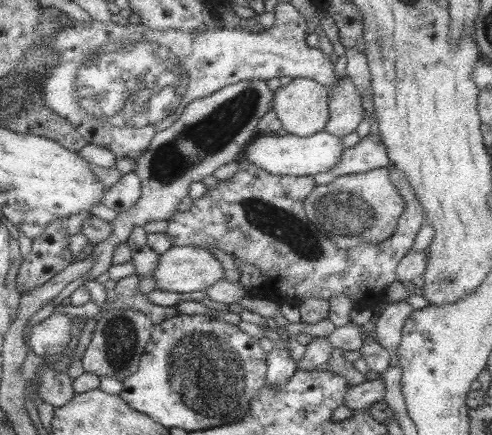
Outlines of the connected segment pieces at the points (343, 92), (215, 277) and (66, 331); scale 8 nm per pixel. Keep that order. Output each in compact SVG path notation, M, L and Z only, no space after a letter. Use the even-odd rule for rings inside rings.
M344 76L328 88L329 120L325 132L342 139L354 133L364 118L362 98L352 79Z
M172 246L164 254L159 255L158 265L152 273L156 280L156 290L164 292L200 292L225 278L223 267L219 260L200 246Z
M54 311L46 320L34 325L30 332L29 350L36 356L56 356L65 352L70 342L72 319L66 313Z

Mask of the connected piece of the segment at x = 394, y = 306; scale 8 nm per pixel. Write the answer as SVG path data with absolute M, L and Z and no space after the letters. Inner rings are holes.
M406 300L392 302L382 310L375 322L375 339L380 346L396 353L402 341L402 327L413 310Z

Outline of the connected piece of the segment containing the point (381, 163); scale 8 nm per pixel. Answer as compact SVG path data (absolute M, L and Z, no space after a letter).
M369 135L355 146L344 150L334 169L313 176L317 185L326 185L344 174L367 173L370 170L387 168L390 158L383 141Z

